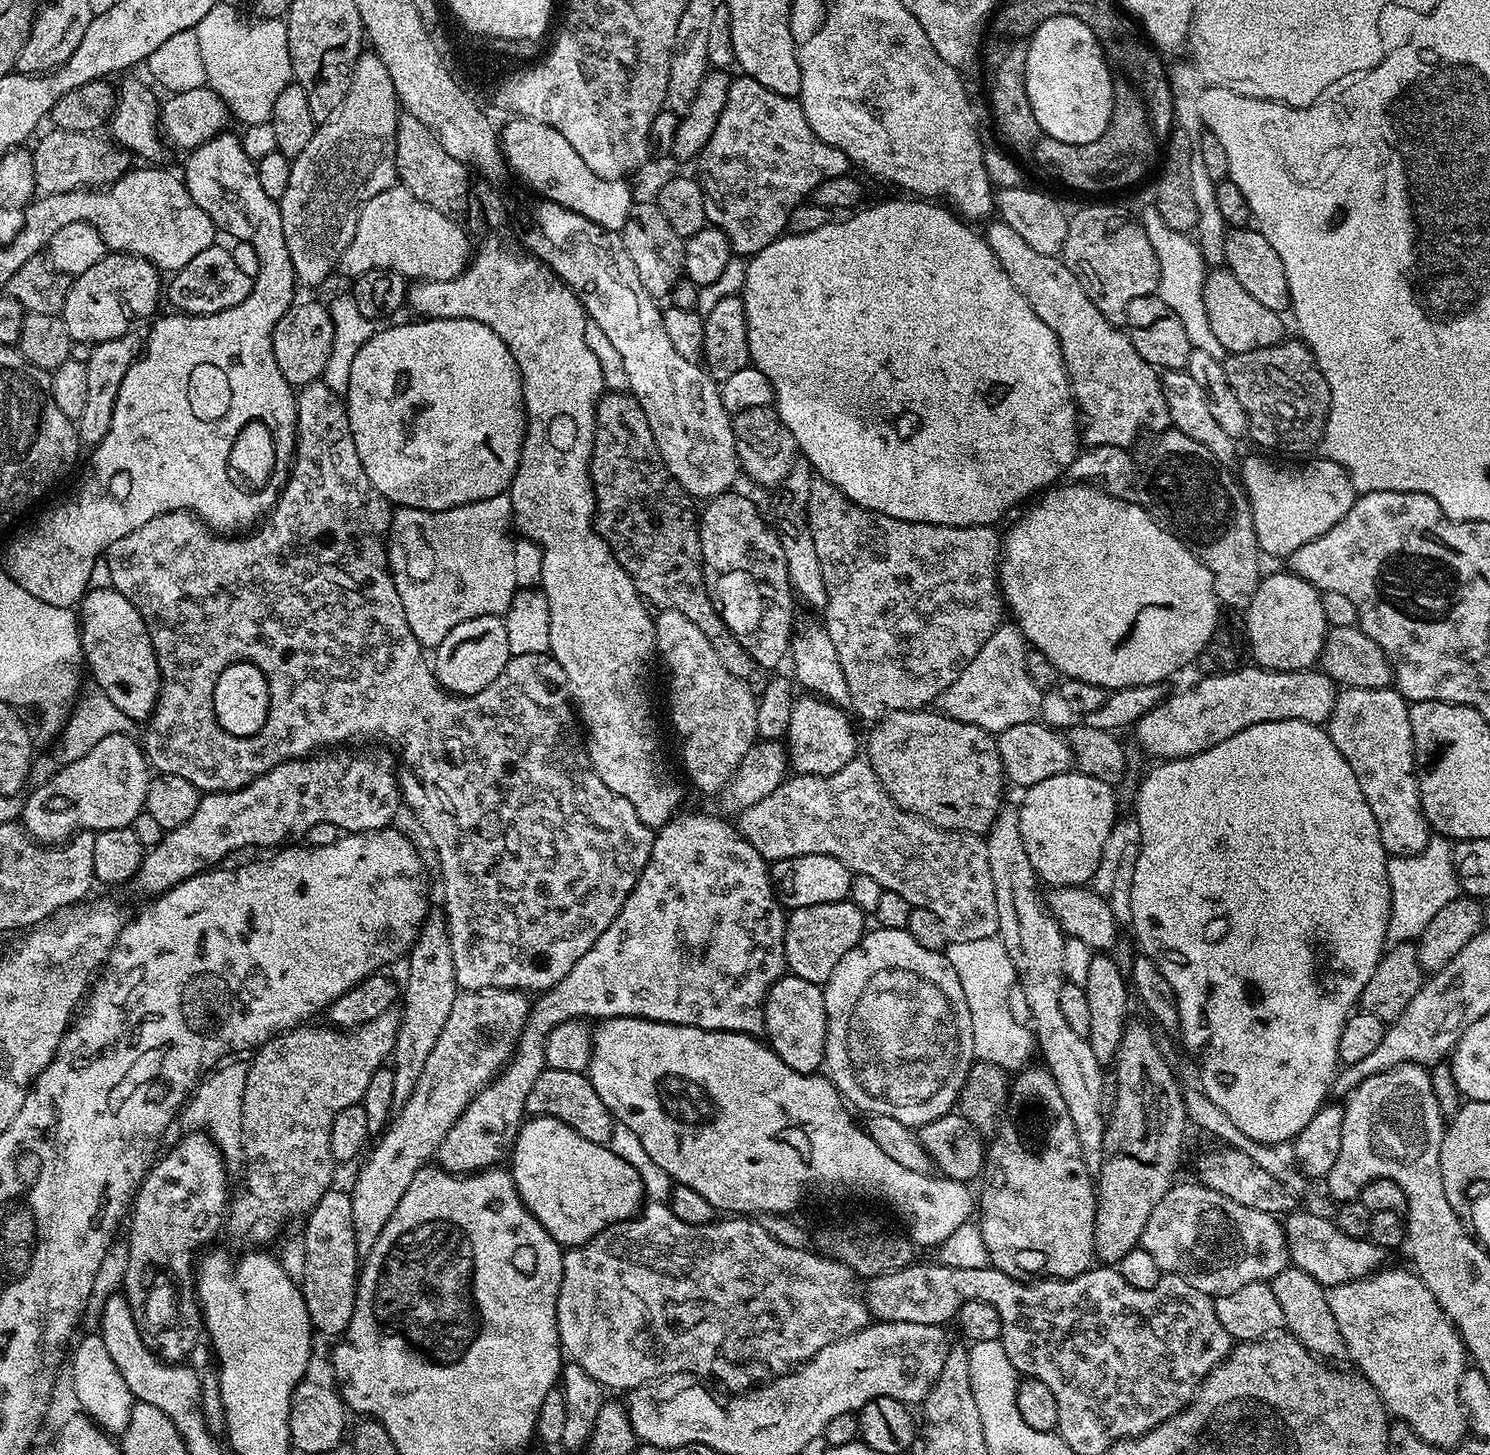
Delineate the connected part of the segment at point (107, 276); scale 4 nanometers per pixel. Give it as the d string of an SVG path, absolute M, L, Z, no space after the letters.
M109 251L90 270L73 279L62 313L66 330L77 344L95 346L133 331L135 320L148 316L162 300L162 273L155 264L128 252Z

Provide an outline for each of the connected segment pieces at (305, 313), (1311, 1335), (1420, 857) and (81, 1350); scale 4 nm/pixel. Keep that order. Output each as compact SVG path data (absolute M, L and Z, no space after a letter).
M308 300L305 304L293 303L291 308L278 318L278 326L274 326L272 335L274 346L274 362L278 362L278 370L282 370L282 378L293 386L315 384L326 370L326 362L330 359L330 346L334 346L334 322L328 313L328 304L319 304L316 300Z
M1287 1266L1270 1281L1274 1290L1274 1298L1278 1298L1278 1306L1282 1306L1284 1328L1308 1352L1319 1356L1325 1362L1342 1362L1348 1360L1346 1342L1342 1338L1342 1330L1338 1330L1338 1322L1334 1322L1334 1315L1330 1314L1330 1302L1323 1284L1318 1283L1306 1270L1298 1270Z
M1441 836L1431 837L1422 851L1412 856L1395 856L1387 864L1391 888L1391 916L1387 922L1387 945L1409 943L1419 939L1426 923L1442 907L1461 895L1456 871L1453 869L1451 843Z
M98 1334L84 1337L76 1347L73 1347L70 1364L72 1376L72 1388L77 1402L82 1406L81 1411L86 1416L95 1420L105 1431L112 1432L113 1429L122 1430L132 1412L132 1405L135 1404L130 1388L122 1376L122 1372L114 1363L106 1342Z

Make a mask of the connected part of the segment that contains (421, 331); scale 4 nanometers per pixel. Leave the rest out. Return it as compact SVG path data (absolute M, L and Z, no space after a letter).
M420 318L415 322L417 324L396 324L393 328L382 329L381 332L380 329L373 331L366 346L358 350L354 363L350 365L346 407L350 418L350 434L354 434L354 447L358 450L358 458L362 458L362 470L366 470L366 478L374 482L374 490L385 496L389 504L402 508L421 508L427 512L441 512L454 506L505 495L511 489L512 479L520 461L526 427L526 413L520 395L520 372L506 342L502 342L502 338L498 338L498 334L490 330L490 326L474 322L470 318Z

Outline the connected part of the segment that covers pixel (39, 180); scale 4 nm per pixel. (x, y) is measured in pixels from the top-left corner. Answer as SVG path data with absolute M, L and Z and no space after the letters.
M61 128L48 133L31 149L34 162L34 180L43 195L66 194L91 189L93 186L111 186L129 171L129 153L111 139L99 140L91 132L67 132Z

